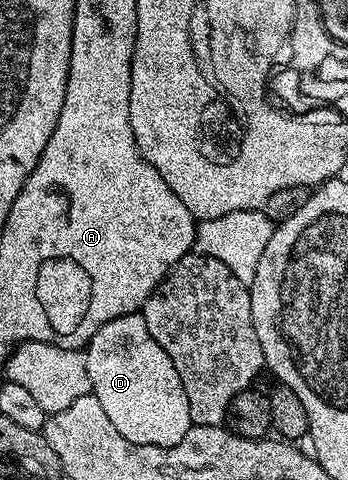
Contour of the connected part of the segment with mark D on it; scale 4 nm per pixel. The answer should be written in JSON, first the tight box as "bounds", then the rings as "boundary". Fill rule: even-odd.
{"bounds":[84,312,192,448],"boundary":[[[140,312],[106,322],[90,339],[84,355],[91,392],[127,441],[167,448],[185,437],[192,426],[187,395],[171,358],[151,337]]]}

